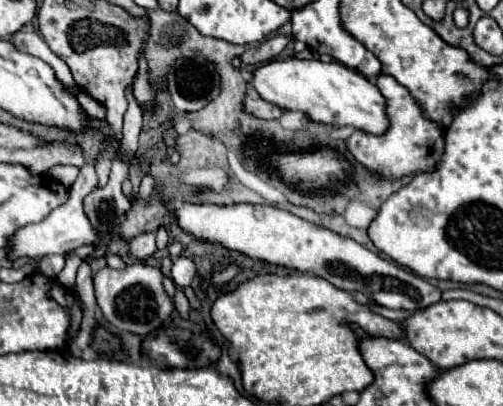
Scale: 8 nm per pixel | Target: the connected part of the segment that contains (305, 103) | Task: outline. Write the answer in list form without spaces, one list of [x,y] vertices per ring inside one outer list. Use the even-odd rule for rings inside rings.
[[[298,58],[272,60],[260,64],[254,70],[250,84],[264,100],[278,104],[278,108],[282,110],[300,110],[314,122],[332,126],[352,126],[374,136],[382,136],[390,128],[390,120],[386,114],[386,98],[382,96],[378,86],[340,62],[324,64],[320,60]]]

